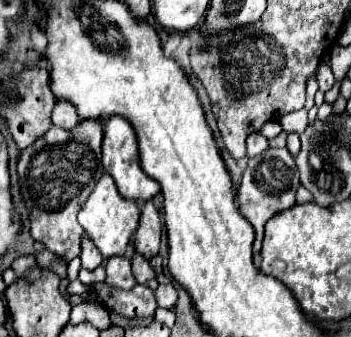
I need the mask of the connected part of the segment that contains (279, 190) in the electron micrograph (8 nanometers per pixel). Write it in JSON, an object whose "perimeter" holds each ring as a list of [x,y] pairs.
{"perimeter":[[[268,148],[260,156],[250,158],[248,168],[244,170],[242,184],[238,188],[238,208],[244,214],[244,218],[254,226],[256,240],[254,240],[254,252],[260,252],[262,238],[264,238],[264,224],[278,212],[292,208],[296,202],[296,190],[300,186],[300,176],[294,164],[292,154],[286,148]]]}

